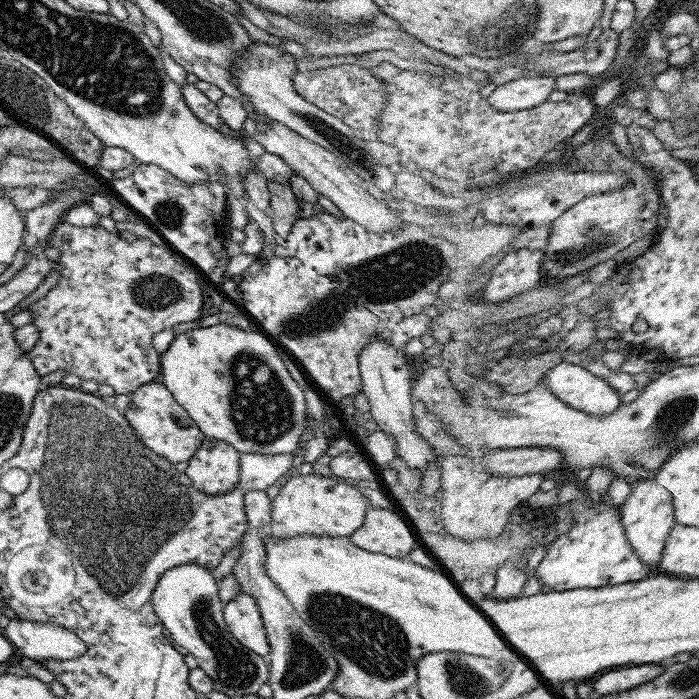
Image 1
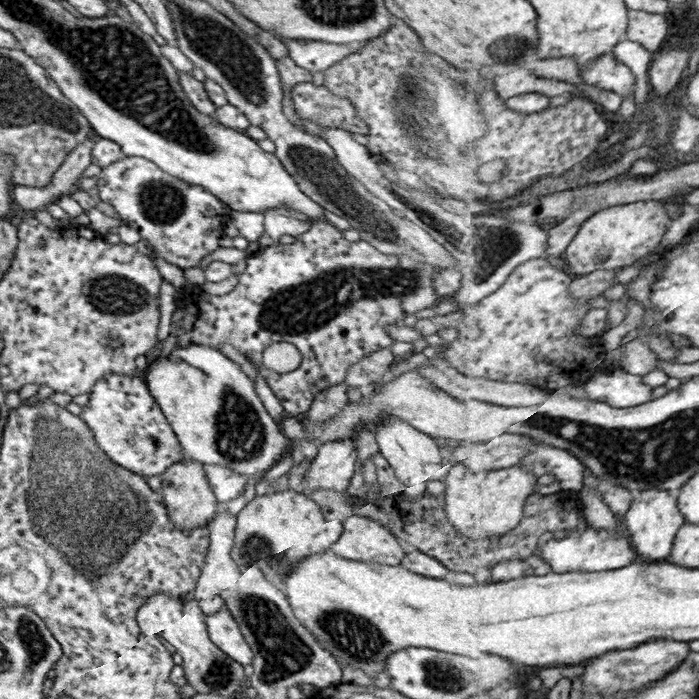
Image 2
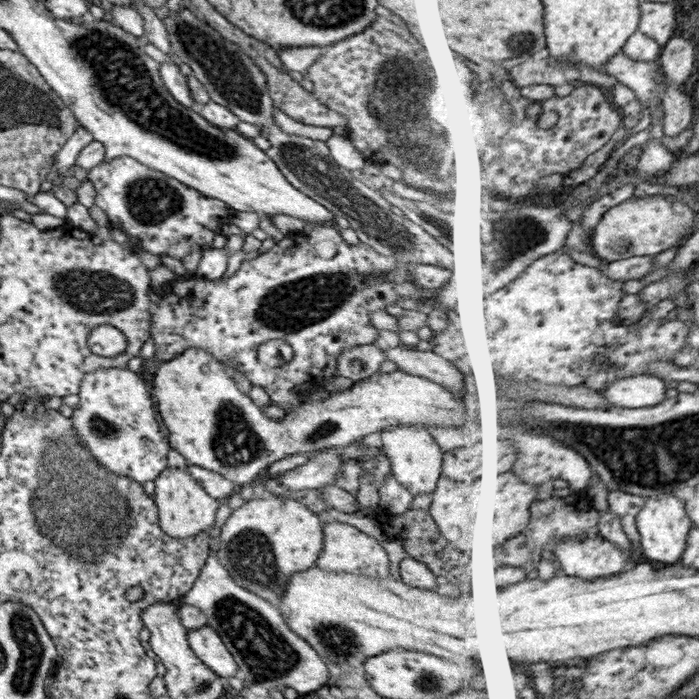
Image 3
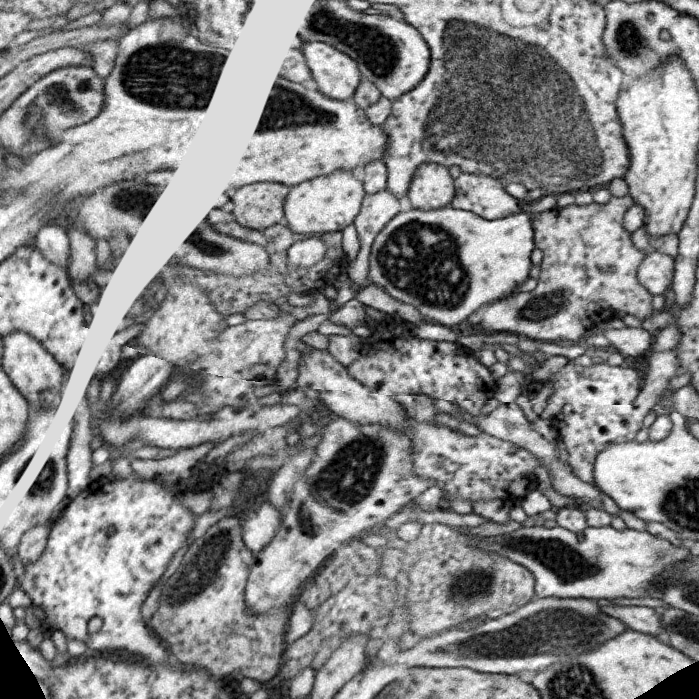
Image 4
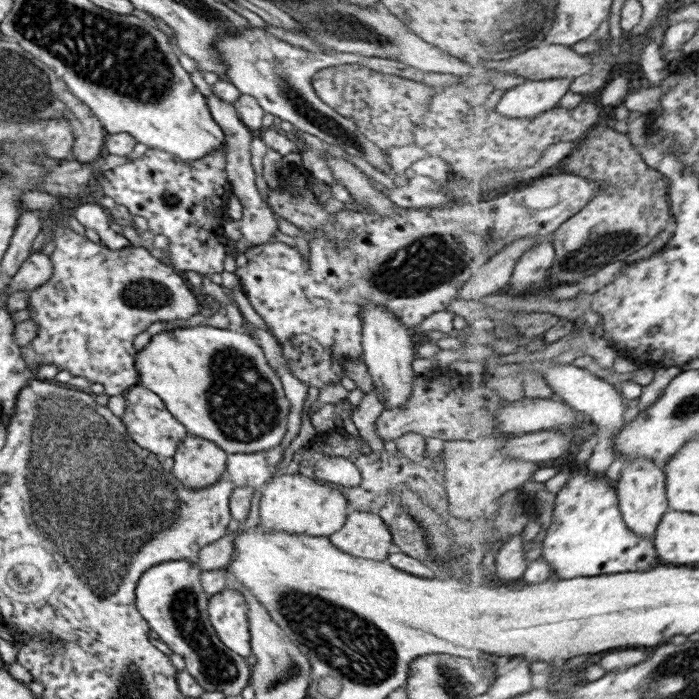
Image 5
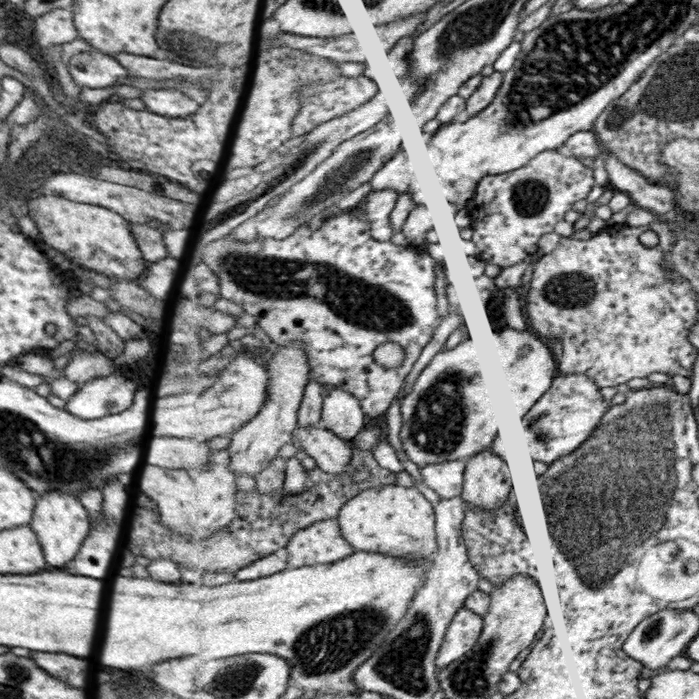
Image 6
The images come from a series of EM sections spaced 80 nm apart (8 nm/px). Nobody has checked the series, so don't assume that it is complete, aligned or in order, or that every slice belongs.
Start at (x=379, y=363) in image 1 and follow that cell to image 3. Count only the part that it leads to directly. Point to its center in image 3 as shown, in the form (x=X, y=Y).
(x=416, y=460)

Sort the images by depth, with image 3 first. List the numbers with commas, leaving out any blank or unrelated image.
3, 2, 6, 1, 5, 4

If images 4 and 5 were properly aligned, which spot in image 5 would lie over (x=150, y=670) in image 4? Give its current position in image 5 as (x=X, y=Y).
(x=694, y=182)

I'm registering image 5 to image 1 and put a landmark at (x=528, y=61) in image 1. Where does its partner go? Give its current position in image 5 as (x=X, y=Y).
(x=540, y=64)

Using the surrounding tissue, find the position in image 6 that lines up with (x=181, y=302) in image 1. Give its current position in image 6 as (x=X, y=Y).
(x=537, y=301)

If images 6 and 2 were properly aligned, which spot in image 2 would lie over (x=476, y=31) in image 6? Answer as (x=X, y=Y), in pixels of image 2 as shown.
(x=211, y=39)

